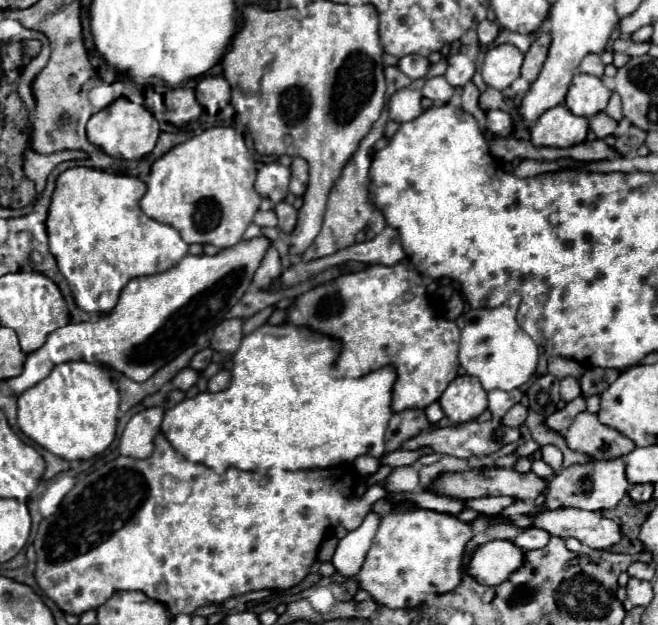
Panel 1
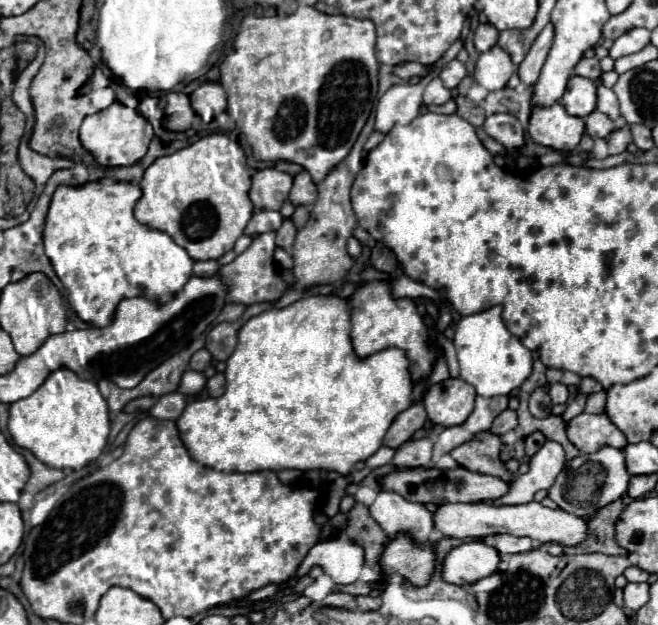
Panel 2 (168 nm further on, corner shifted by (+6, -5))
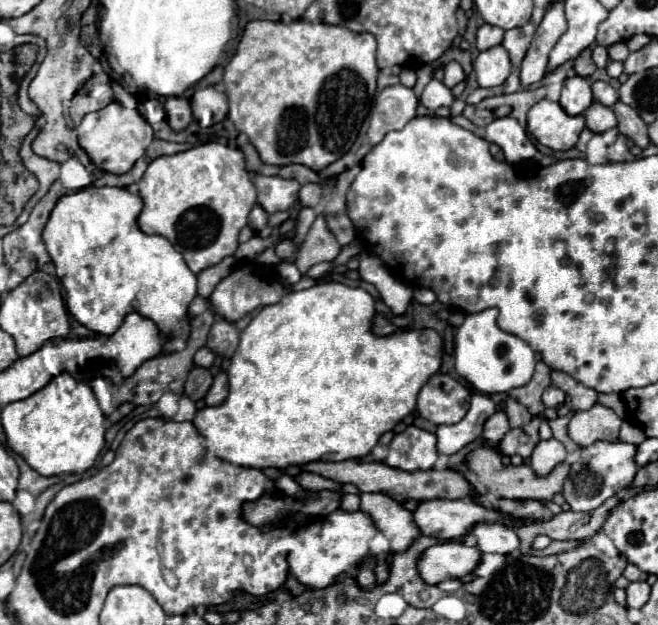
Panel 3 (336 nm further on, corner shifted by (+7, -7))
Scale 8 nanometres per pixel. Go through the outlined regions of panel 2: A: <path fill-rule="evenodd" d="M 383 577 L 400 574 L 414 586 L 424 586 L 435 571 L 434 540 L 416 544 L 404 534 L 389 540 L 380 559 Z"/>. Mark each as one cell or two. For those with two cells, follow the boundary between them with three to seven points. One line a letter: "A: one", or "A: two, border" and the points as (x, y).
A: one

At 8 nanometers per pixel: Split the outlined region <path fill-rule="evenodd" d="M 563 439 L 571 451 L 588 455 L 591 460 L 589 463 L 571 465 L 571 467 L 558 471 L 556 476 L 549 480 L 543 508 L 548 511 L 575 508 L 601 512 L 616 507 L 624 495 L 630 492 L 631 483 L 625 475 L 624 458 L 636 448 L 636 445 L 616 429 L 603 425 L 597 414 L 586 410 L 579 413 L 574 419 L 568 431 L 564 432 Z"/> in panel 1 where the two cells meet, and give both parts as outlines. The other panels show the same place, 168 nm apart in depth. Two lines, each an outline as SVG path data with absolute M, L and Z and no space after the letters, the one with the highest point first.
M586 410L574 419L563 439L571 451L588 455L591 460L624 459L636 448L631 439L603 425L597 414Z
M623 458L609 460L589 460L589 463L571 465L556 473L549 480L544 497L543 508L548 511L560 508L575 508L585 511L601 512L616 507L618 502L630 492L631 483L625 475Z

